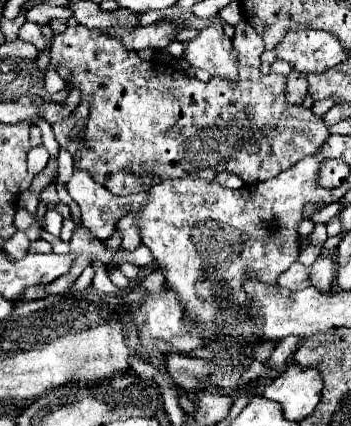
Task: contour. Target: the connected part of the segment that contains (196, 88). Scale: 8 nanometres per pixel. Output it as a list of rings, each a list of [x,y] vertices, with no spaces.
[[[241,21],[235,27],[233,47],[239,59],[239,81],[225,83],[213,77],[203,83],[195,77],[187,77],[177,69],[171,69],[163,61],[143,61],[133,49],[121,45],[119,37],[107,37],[103,29],[87,29],[83,25],[67,27],[65,33],[53,37],[49,53],[49,67],[65,67],[71,71],[69,85],[79,89],[81,95],[91,95],[89,123],[85,129],[85,141],[79,149],[77,169],[87,171],[95,183],[103,185],[113,195],[131,195],[147,191],[147,179],[133,175],[131,163],[145,165],[145,171],[159,181],[177,177],[195,177],[213,181],[217,173],[229,171],[239,175],[245,183],[259,183],[277,177],[281,171],[293,167],[305,155],[313,155],[329,137],[327,125],[321,117],[313,115],[311,109],[287,105],[285,83],[287,79],[277,73],[263,75],[259,71],[259,57],[265,51],[261,37],[255,29]]]

